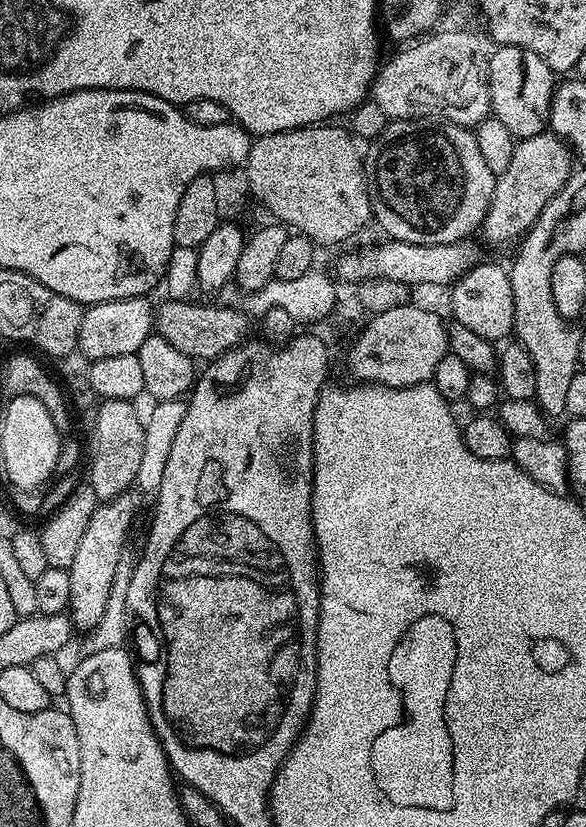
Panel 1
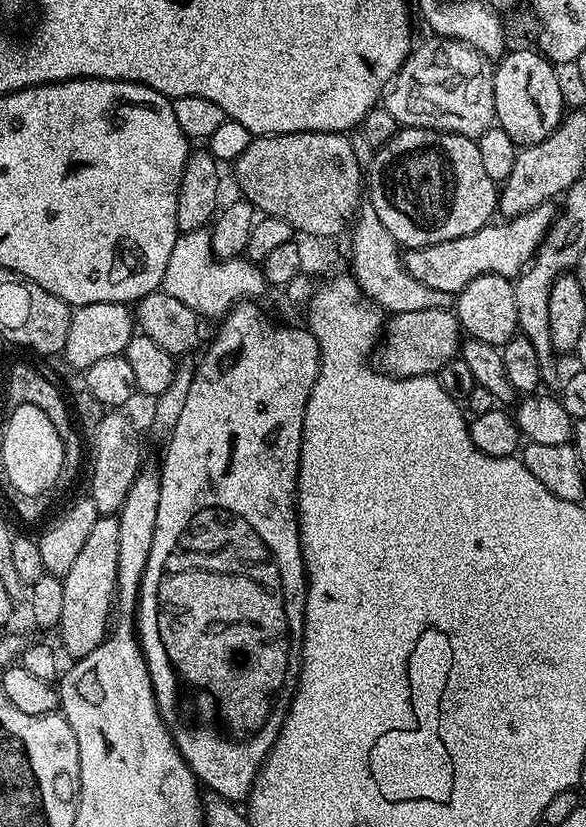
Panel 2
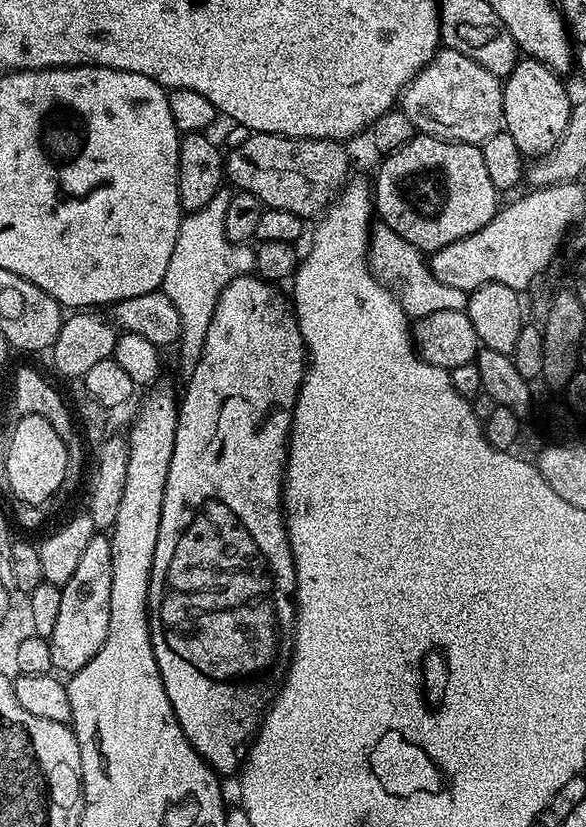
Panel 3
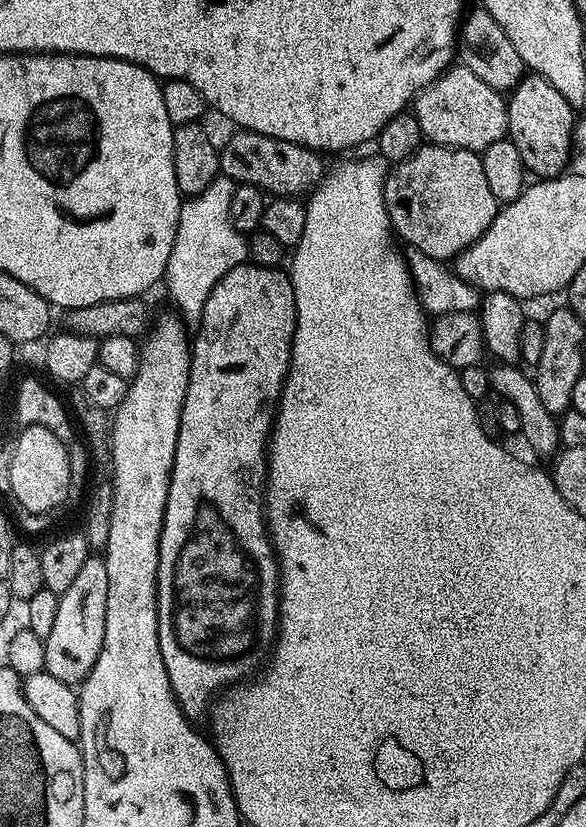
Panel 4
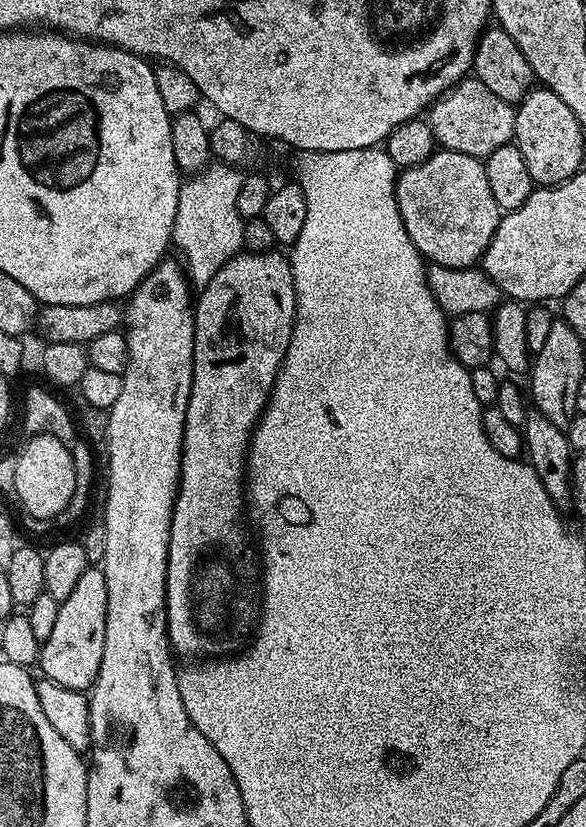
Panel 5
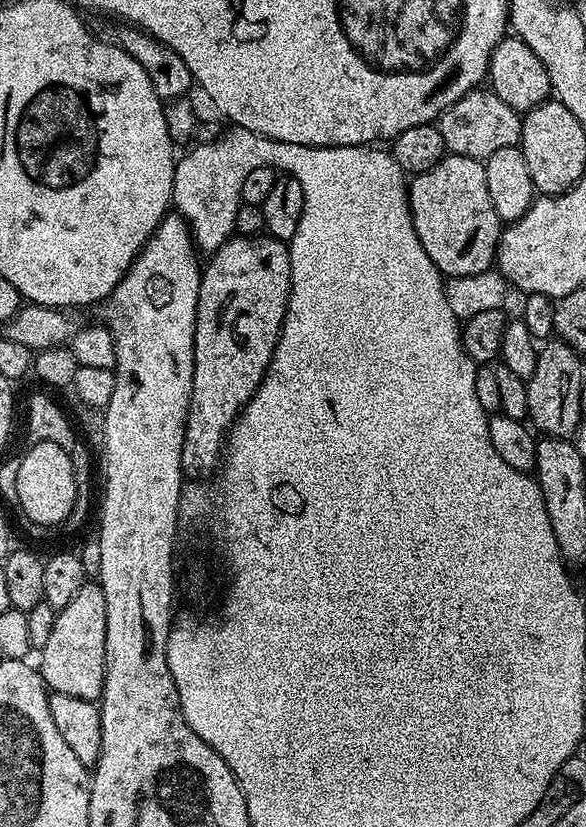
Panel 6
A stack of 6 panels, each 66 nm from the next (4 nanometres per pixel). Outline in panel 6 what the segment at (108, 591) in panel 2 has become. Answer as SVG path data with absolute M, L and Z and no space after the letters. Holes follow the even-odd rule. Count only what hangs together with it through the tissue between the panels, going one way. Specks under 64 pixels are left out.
M86 582L74 599L57 611L54 630L38 656L39 674L52 692L99 701L106 666L106 594L102 594L100 583Z

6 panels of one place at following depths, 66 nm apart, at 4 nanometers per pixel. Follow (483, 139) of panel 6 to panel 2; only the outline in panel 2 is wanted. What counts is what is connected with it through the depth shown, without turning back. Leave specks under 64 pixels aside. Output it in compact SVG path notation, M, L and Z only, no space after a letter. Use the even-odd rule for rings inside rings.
M444 37L430 38L428 42L421 45L419 43L404 60L404 64L396 72L395 78L385 93L384 106L401 127L452 132L477 140L486 130L495 125L493 63L484 55L478 54L468 44Z

